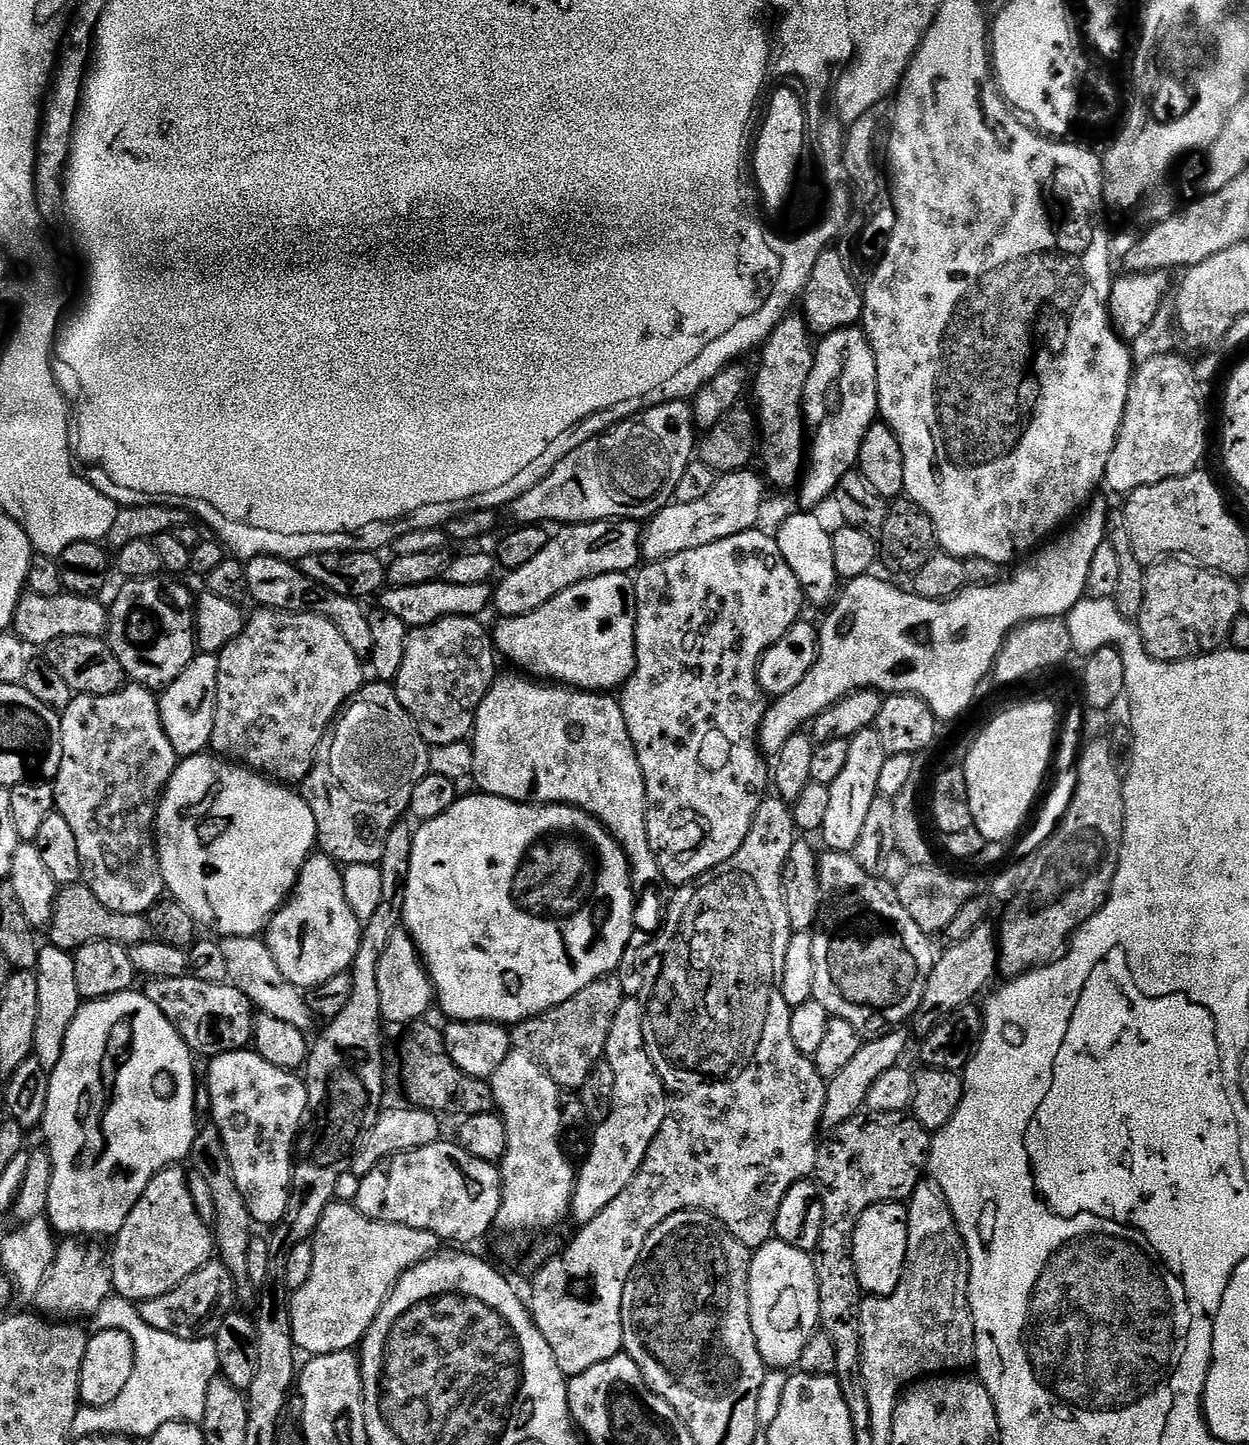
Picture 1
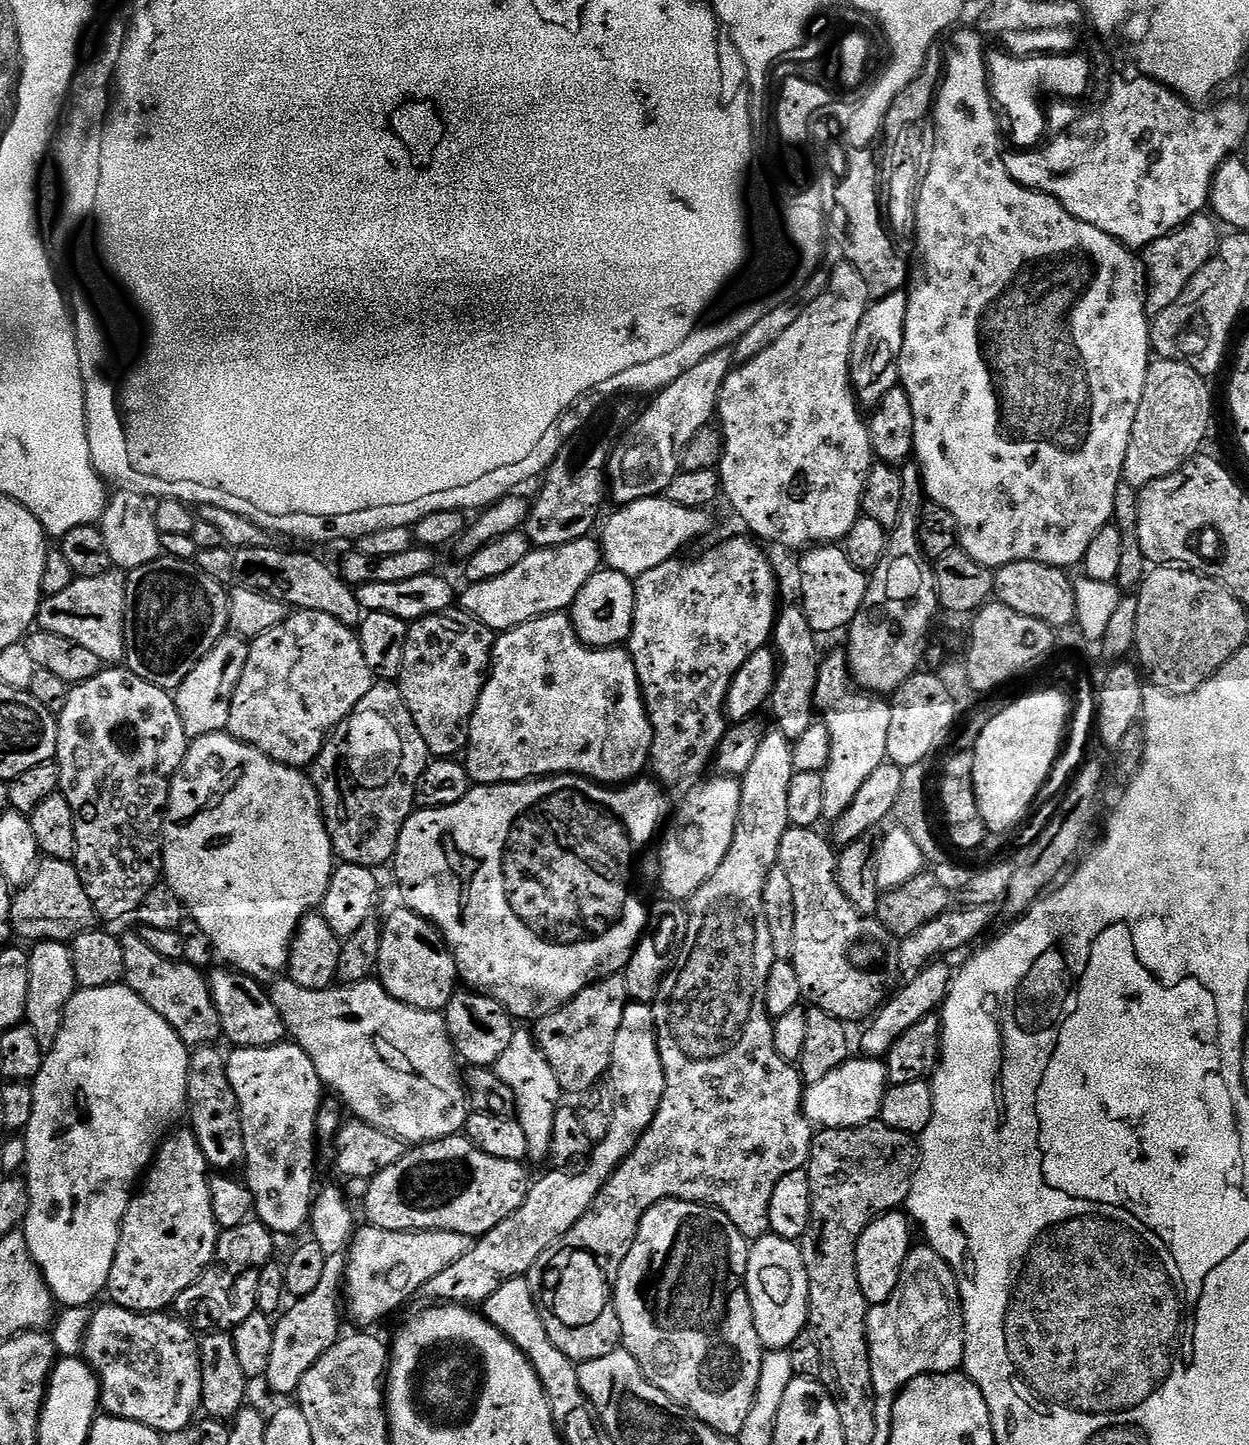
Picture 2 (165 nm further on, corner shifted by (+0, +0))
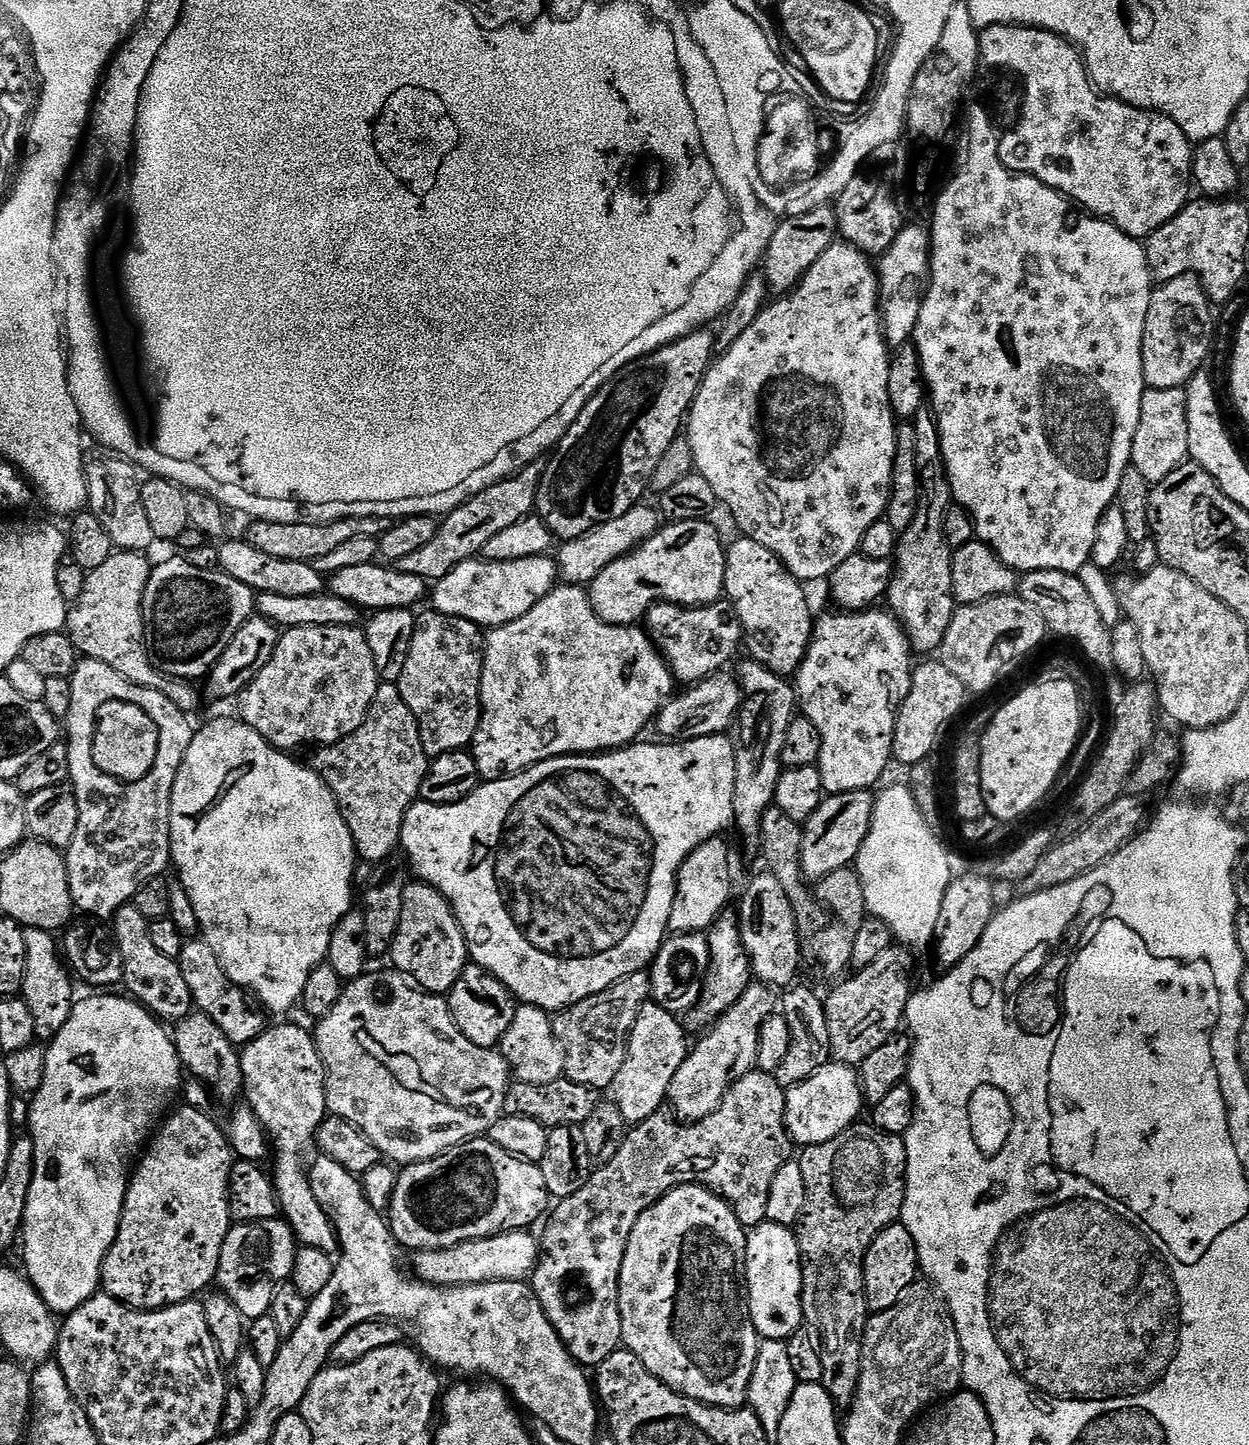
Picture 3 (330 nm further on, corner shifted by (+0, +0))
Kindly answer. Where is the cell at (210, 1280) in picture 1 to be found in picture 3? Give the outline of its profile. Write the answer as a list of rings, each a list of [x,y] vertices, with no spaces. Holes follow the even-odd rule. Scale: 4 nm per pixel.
[[[283,1218],[233,1223],[228,1229],[218,1262],[215,1283],[219,1291],[226,1293],[230,1302],[238,1306],[245,1321],[251,1322],[257,1320],[259,1316],[271,1313],[276,1287],[285,1283],[294,1270],[297,1247],[296,1235]]]

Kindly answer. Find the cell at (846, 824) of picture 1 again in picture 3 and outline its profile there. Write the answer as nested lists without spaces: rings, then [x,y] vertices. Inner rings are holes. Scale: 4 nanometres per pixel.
[[[872,606],[867,610],[833,610],[817,619],[812,626],[812,640],[808,653],[794,674],[794,687],[798,708],[807,716],[820,735],[818,767],[825,793],[863,792],[875,789],[892,760],[892,739],[896,725],[896,712],[900,703],[910,694],[913,649],[900,621],[887,610]]]

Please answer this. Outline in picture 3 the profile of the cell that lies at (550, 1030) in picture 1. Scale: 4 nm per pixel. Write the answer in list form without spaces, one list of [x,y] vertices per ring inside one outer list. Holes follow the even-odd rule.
[[[635,972],[606,990],[570,1005],[555,1017],[556,1036],[564,1048],[566,1079],[597,1090],[611,1089],[628,1053],[628,1036],[638,1018],[638,1010],[649,999],[650,990],[649,973]]]

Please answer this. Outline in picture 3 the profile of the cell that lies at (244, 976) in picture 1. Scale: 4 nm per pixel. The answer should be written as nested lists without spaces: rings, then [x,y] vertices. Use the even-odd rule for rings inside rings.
[[[395,970],[372,971],[365,971],[364,975],[351,981],[338,998],[334,1010],[330,1010],[330,1014],[319,1017],[317,1024],[320,1025],[314,1028],[316,1049],[320,1052],[326,1073],[324,1089],[328,1095],[329,1113],[341,1116],[343,1120],[353,1124],[364,1136],[369,1136],[376,1149],[380,1151],[381,1157],[396,1166],[407,1166],[423,1160],[433,1160],[434,1157],[441,1156],[443,1152],[449,1152],[451,1148],[459,1148],[461,1144],[467,1144],[469,1140],[483,1137],[488,1128],[494,1126],[494,1122],[506,1108],[510,1087],[510,1069],[504,1055],[496,1048],[474,1046],[474,1042],[470,1042],[470,1038],[466,1038],[466,1034],[462,1034],[462,1030],[458,1030],[448,1009],[448,1001],[443,995],[425,992],[423,988],[413,986],[401,973]]]

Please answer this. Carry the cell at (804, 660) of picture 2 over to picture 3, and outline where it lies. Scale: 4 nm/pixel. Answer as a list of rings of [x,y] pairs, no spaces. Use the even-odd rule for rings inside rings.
[[[741,535],[739,539],[733,544],[729,543],[724,554],[724,596],[740,620],[746,652],[748,648],[747,655],[774,674],[791,677],[804,661],[812,640],[814,615],[808,605],[808,596],[804,593],[805,585],[789,572],[788,567],[773,552],[766,550],[766,546],[754,542],[749,536]]]

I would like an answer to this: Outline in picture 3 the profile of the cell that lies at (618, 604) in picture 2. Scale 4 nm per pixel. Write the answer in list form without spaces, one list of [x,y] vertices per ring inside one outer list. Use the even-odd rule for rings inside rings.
[[[676,518],[671,522],[673,524],[665,523],[659,528],[656,533],[643,544],[628,552],[622,558],[618,558],[614,562],[610,562],[608,566],[600,574],[598,578],[594,578],[590,585],[590,599],[592,602],[592,608],[598,614],[598,618],[602,618],[608,624],[630,624],[635,625],[637,622],[645,619],[646,613],[653,604],[661,602],[667,602],[669,604],[683,604],[686,608],[694,608],[697,606],[703,606],[705,604],[715,604],[724,596],[724,554],[726,551],[725,541],[720,541],[720,532],[712,524],[707,524],[707,519],[704,518]]]

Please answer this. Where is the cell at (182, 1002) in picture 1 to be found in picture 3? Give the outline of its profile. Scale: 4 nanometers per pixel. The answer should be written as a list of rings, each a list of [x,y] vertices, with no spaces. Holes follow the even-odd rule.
[[[133,903],[120,907],[113,916],[110,928],[124,960],[123,987],[157,1019],[175,1024],[193,1011],[190,986],[182,975],[179,961],[166,957],[154,946],[154,942],[150,941],[150,924],[151,921],[148,921]]]

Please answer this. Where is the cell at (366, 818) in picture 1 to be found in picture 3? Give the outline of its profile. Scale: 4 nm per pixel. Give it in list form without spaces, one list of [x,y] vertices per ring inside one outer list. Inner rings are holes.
[[[381,683],[368,716],[346,738],[315,749],[311,767],[326,782],[340,807],[361,861],[379,862],[400,848],[406,814],[417,803],[430,757],[422,746],[420,727],[396,684]]]

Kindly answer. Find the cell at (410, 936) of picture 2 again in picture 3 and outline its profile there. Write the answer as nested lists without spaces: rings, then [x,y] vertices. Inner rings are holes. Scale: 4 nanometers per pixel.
[[[410,882],[406,886],[402,922],[398,922],[398,934],[394,934],[391,960],[395,971],[425,992],[446,994],[454,982],[458,982],[458,974],[462,974],[464,965],[470,960],[468,944],[452,907],[437,888],[423,882]]]

